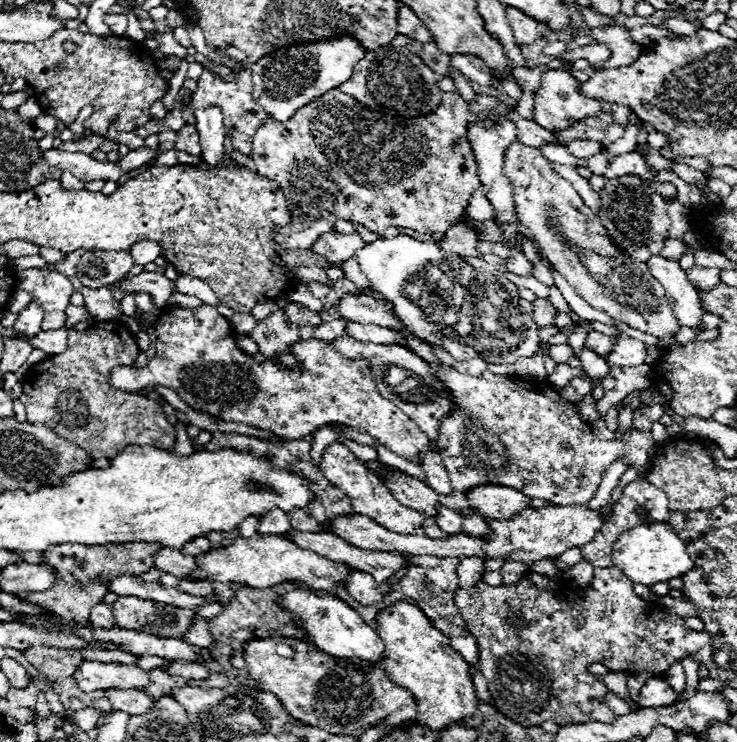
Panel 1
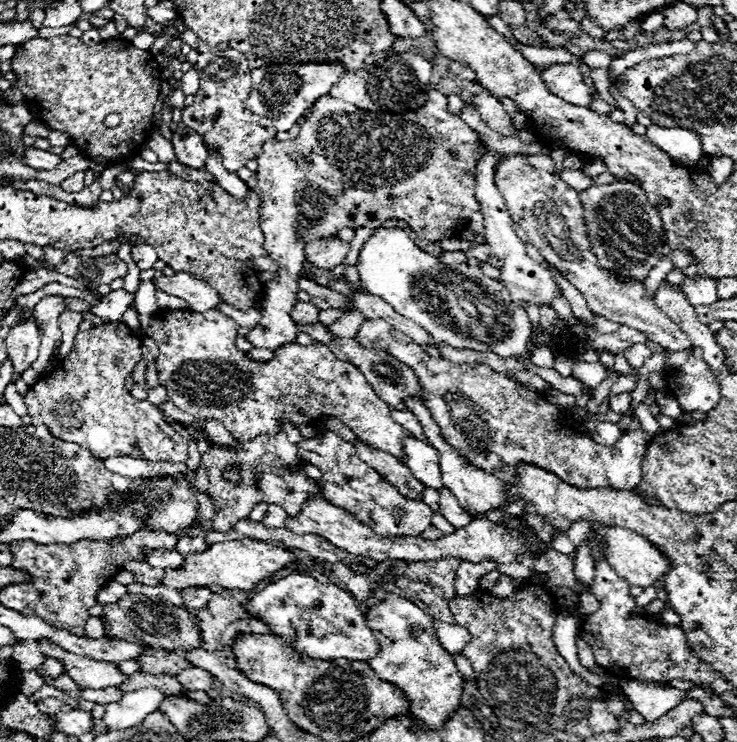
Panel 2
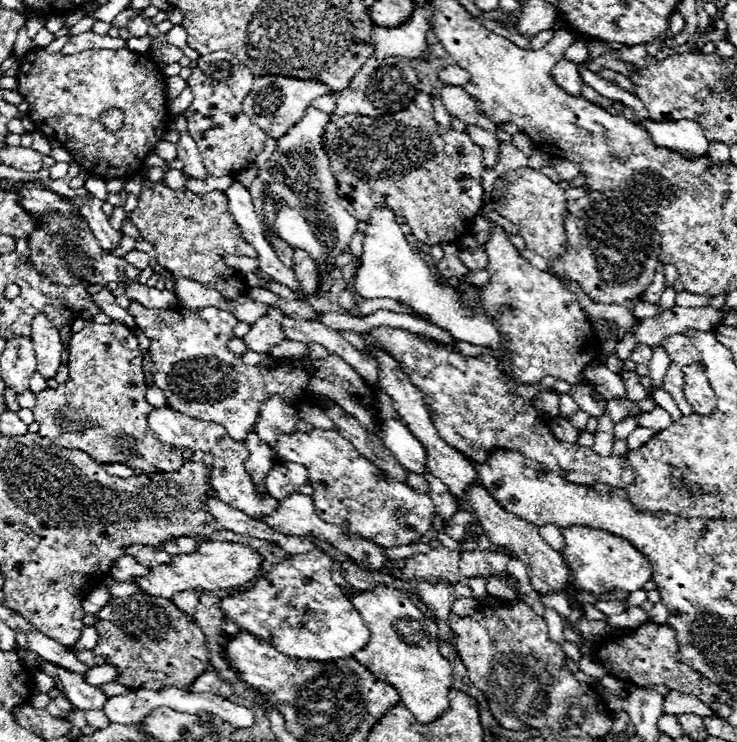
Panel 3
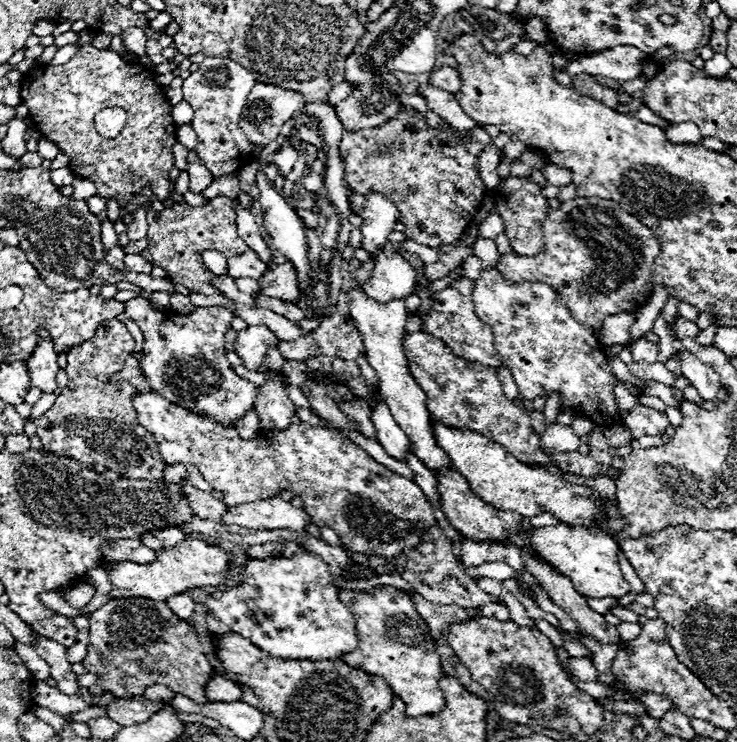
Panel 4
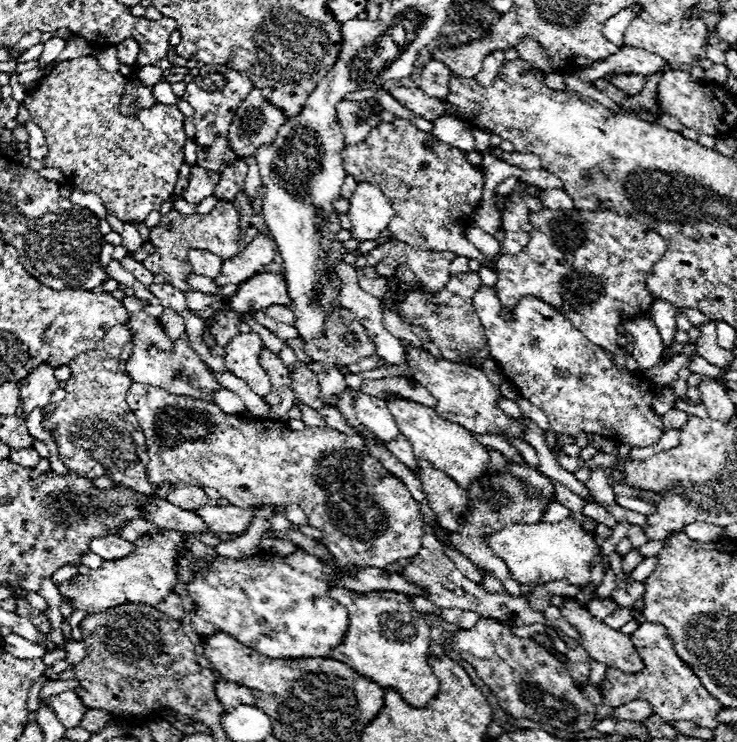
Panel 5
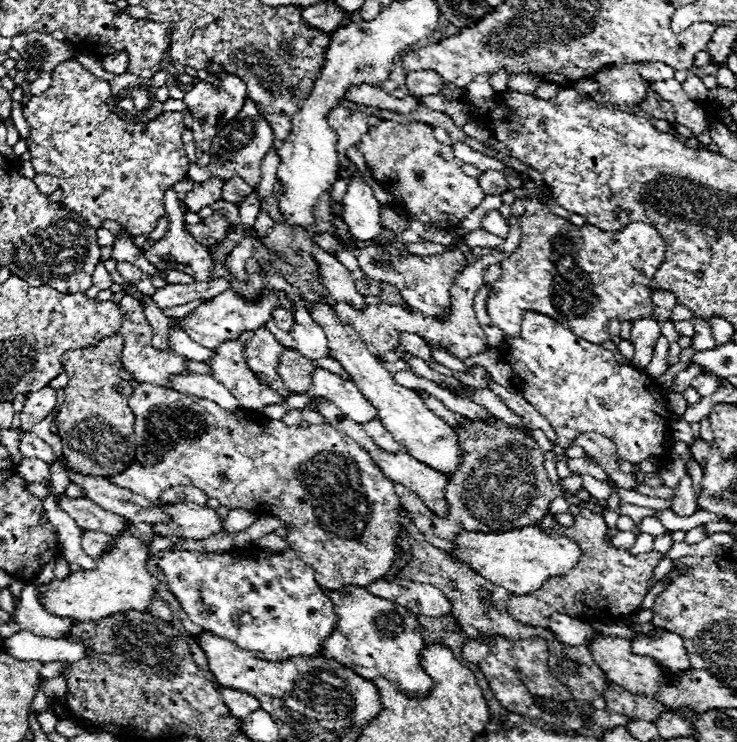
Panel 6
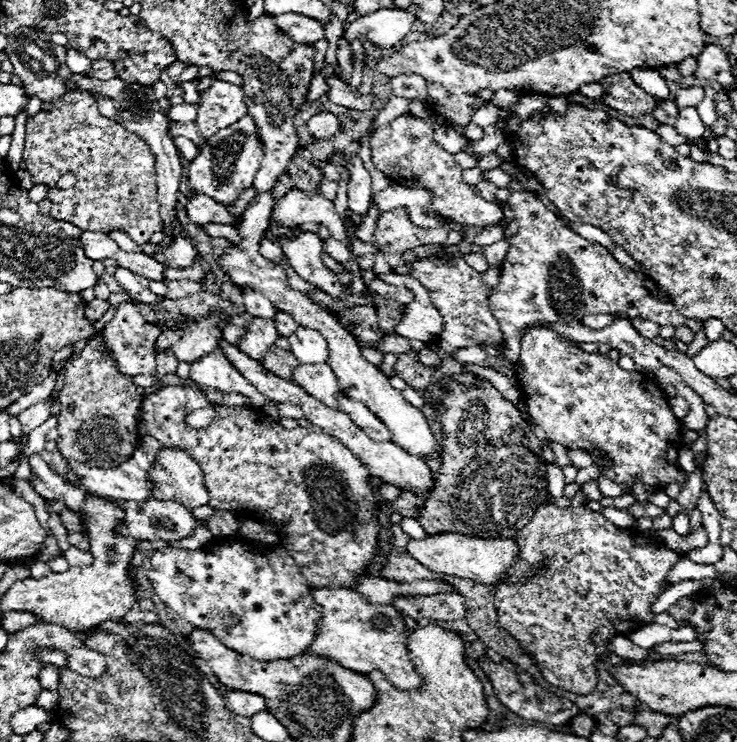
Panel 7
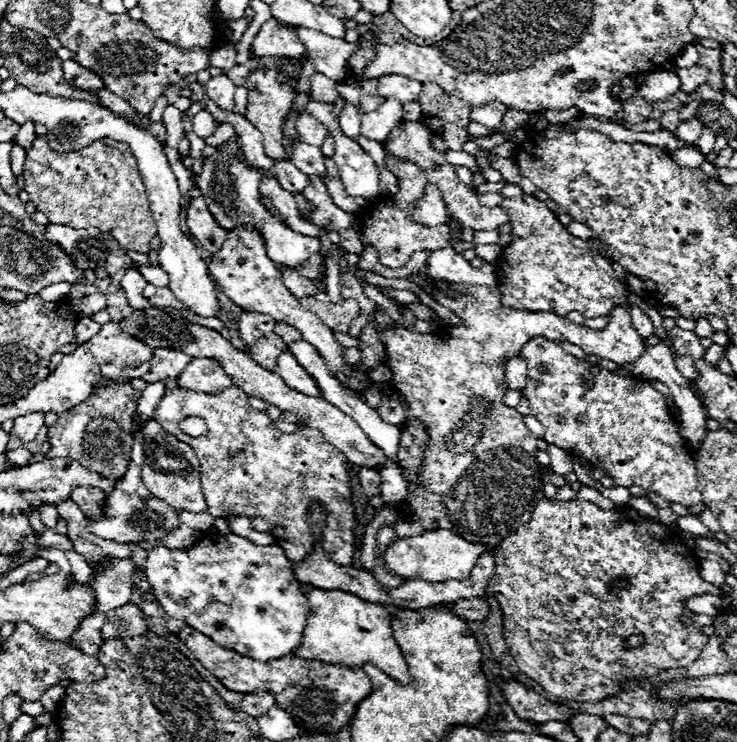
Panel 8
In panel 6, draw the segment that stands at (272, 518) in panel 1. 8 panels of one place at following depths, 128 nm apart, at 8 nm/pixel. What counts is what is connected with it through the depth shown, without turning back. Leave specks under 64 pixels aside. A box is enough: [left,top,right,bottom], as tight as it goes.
[108,384,402,590]

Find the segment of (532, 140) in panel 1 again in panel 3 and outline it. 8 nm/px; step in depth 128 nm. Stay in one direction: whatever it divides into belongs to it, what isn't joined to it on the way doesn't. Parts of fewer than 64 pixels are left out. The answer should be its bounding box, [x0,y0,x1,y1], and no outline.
[440,86,498,132]

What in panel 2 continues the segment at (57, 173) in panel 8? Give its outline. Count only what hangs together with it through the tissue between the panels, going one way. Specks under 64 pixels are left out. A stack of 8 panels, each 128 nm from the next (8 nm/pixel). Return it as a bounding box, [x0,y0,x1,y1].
[12,36,162,164]

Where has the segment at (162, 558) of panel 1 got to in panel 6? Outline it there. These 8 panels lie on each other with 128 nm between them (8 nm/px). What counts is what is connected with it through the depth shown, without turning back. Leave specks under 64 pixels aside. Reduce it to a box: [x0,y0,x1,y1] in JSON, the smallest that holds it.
[82,532,112,558]

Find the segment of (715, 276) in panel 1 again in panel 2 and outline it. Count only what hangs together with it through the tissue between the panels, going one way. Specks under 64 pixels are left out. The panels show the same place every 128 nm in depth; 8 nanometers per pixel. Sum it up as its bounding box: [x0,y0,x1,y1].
[680,276,718,306]

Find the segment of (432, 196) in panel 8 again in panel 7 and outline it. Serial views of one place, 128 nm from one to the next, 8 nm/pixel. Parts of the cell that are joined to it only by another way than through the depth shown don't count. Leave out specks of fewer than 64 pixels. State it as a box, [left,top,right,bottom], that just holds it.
[372,186,444,228]

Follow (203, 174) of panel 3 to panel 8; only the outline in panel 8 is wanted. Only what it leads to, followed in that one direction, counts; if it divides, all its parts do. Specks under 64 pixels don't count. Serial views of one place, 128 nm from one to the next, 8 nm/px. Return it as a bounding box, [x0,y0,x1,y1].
[186,196,228,254]

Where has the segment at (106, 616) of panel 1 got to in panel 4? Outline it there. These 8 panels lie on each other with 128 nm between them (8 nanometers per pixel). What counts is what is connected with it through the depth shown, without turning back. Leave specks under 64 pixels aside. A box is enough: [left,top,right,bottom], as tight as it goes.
[66,630,88,664]

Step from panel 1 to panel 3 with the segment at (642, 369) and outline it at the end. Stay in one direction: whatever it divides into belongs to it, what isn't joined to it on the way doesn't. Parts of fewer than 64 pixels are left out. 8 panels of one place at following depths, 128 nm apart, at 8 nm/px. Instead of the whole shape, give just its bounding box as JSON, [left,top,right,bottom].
[616,324,638,360]

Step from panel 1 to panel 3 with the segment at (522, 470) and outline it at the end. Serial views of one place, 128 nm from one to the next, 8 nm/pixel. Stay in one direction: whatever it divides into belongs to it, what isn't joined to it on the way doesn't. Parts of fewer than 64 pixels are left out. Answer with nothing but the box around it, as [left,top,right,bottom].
[364,326,634,488]

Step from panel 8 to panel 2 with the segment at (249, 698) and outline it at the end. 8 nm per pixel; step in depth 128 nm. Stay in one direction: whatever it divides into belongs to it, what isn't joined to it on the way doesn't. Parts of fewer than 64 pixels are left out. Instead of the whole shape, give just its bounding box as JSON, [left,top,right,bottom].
[176,666,214,692]

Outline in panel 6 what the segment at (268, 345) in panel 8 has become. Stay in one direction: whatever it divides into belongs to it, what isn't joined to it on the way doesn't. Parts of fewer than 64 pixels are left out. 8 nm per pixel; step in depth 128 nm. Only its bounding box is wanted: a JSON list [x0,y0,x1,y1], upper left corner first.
[276,348,314,394]

